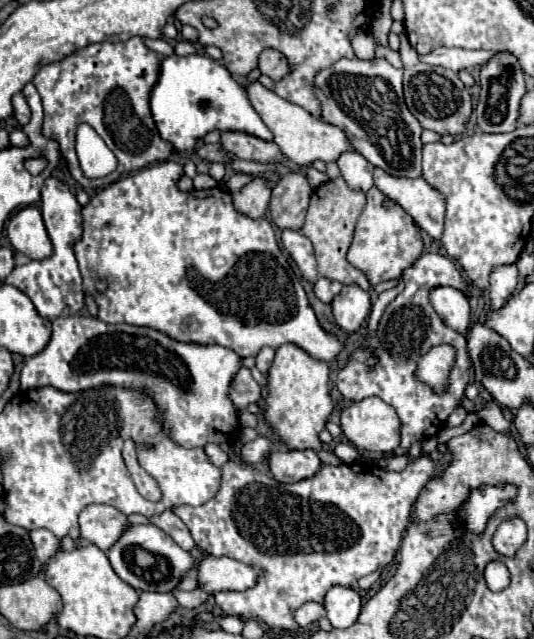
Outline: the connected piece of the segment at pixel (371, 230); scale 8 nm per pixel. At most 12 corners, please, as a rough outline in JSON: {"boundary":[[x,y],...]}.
{"boundary":[[367,190],[347,260],[371,286],[399,280],[423,242],[401,206]]}

